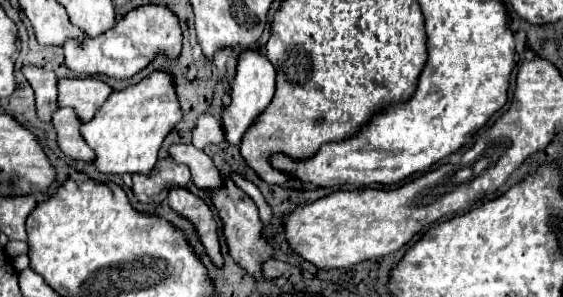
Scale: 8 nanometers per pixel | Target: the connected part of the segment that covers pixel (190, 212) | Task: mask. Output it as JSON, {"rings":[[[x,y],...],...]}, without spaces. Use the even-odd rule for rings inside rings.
{"rings":[[[172,187],[168,191],[168,205],[196,225],[198,235],[206,247],[206,253],[218,267],[222,267],[224,261],[218,245],[218,223],[214,219],[212,209],[204,203],[204,199],[194,195],[188,187]]]}

